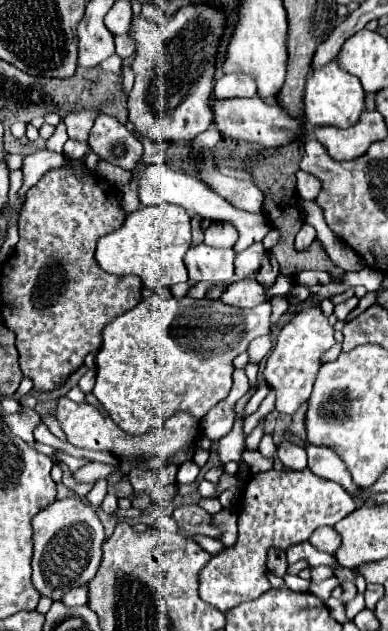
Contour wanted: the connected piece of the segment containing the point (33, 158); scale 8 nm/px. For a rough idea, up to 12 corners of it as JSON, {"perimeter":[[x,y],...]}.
{"perimeter":[[37,150],[23,158],[25,192],[39,182],[39,178],[57,166],[69,164],[63,154]]}

